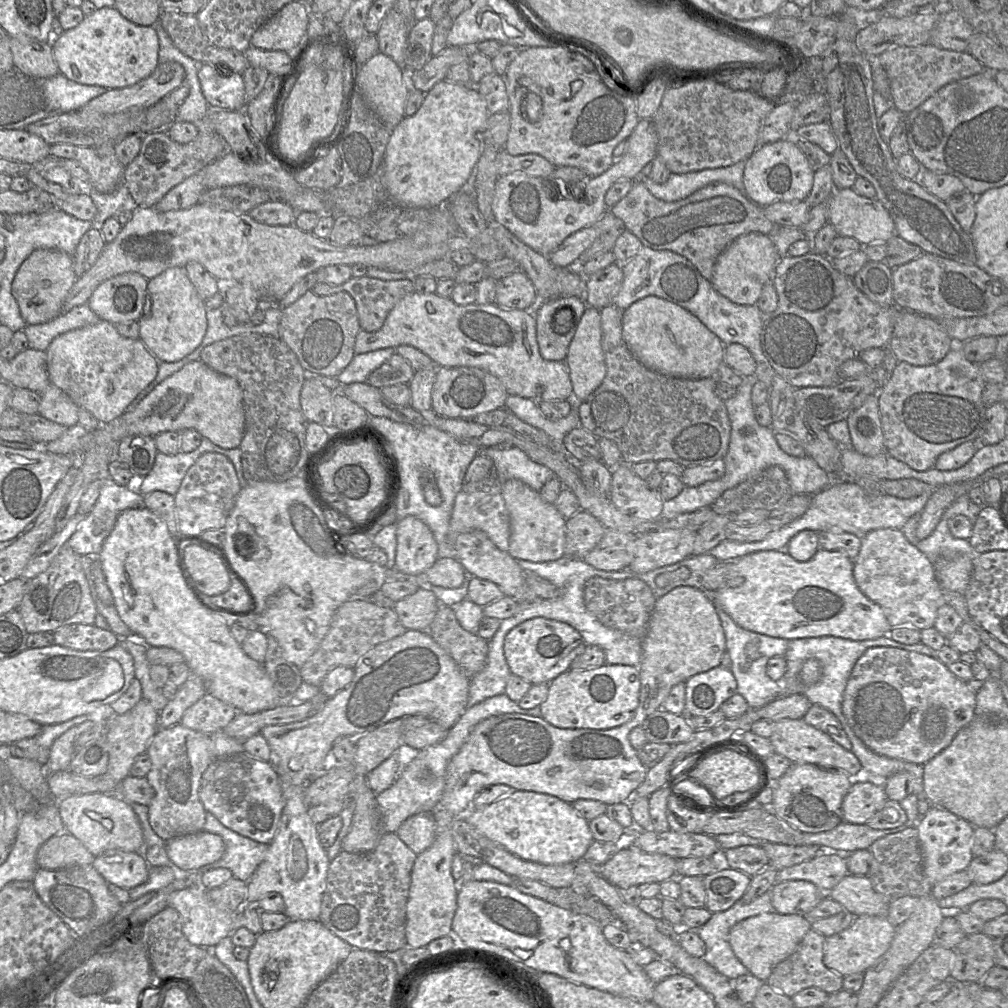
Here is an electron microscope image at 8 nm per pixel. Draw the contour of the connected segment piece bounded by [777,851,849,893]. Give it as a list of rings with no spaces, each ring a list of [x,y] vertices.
[[[822,851],[810,860],[779,871],[777,882],[804,880],[828,893],[848,873],[845,854]]]

